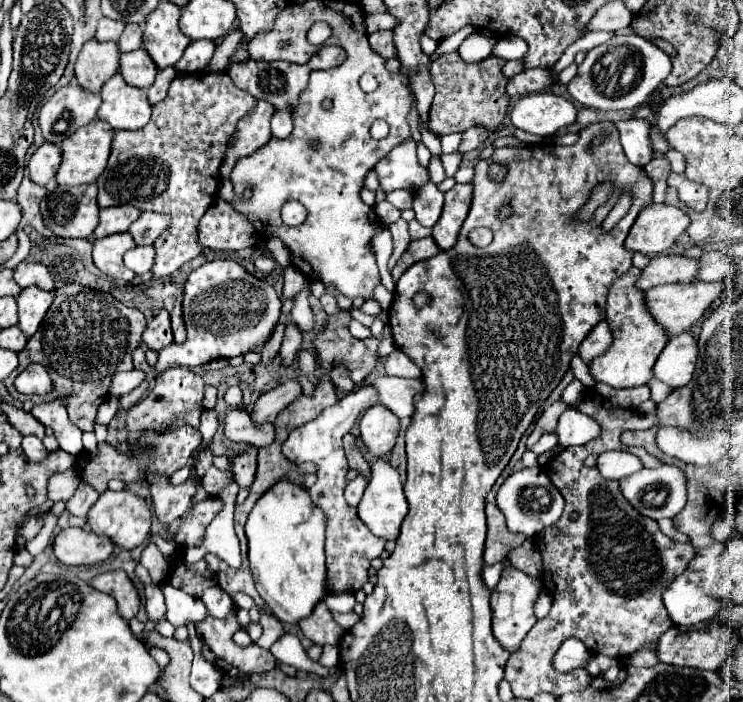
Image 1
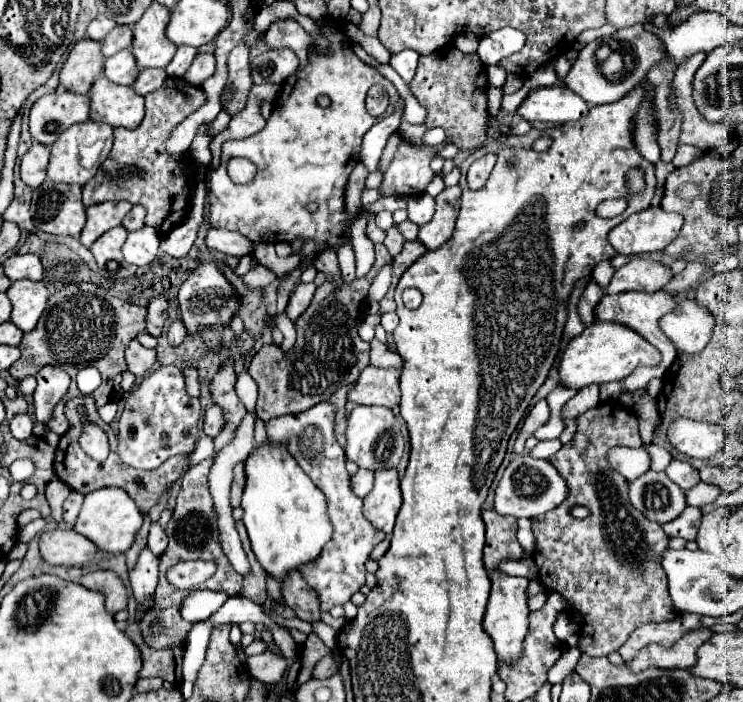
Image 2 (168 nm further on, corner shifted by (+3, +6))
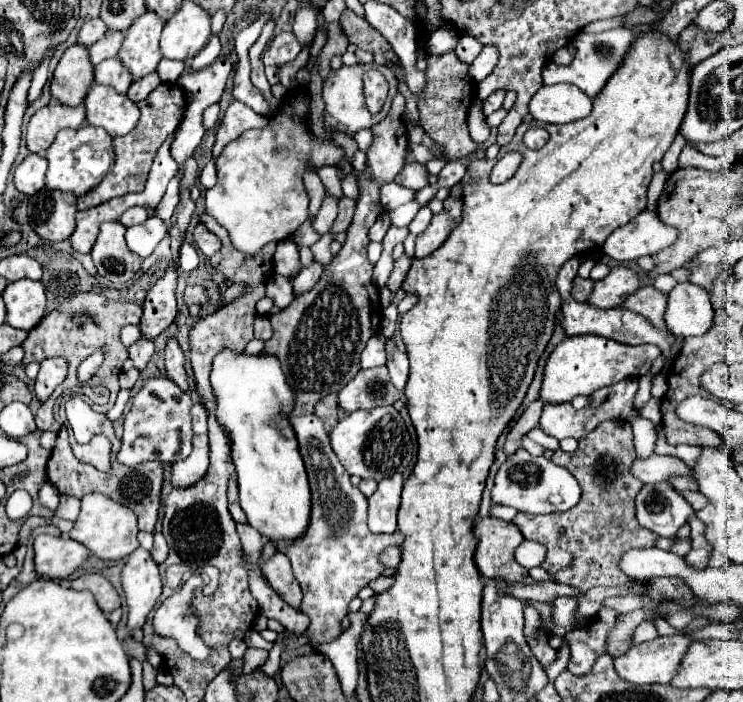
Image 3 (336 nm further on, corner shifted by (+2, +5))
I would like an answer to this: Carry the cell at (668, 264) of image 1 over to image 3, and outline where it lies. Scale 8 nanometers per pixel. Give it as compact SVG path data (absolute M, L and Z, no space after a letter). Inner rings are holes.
M625 266L611 268L607 278L595 282L589 304L597 306L597 308L619 306L619 304L625 302L627 296L635 294L641 286L643 284L641 284L637 272L633 272L631 268L625 268Z

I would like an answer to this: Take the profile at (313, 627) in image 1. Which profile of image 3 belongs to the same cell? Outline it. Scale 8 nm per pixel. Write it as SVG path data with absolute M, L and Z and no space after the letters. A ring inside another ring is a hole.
M277 552L265 566L263 566L263 574L269 580L271 588L295 610L301 610L301 600L303 600L303 592L299 588L299 582L295 580L293 572L291 572L291 562L285 554Z

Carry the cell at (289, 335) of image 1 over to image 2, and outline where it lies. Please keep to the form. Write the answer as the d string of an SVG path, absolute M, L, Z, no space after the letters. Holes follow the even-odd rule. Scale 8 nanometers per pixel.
M300 283L296 285L294 293L290 295L290 301L288 301L288 307L286 307L286 315L296 321L310 305L312 297L314 297L314 291L316 291L316 285L314 283Z

